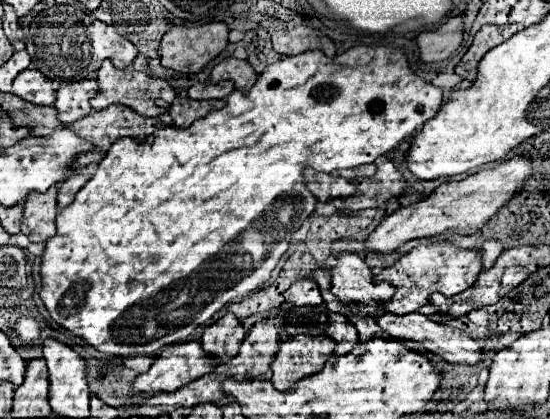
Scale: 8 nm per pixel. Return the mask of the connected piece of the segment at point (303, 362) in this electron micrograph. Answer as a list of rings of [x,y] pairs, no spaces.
[[[295,335],[281,343],[273,363],[271,363],[271,383],[279,391],[291,389],[299,379],[319,373],[329,355],[335,351],[335,341],[329,337]]]

